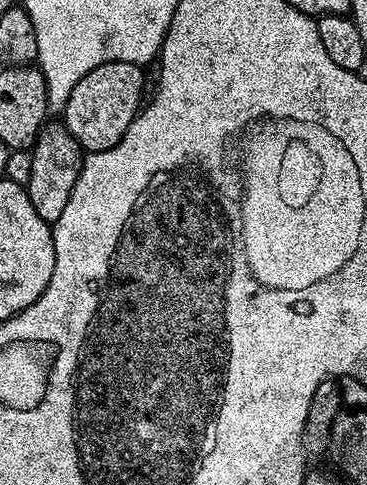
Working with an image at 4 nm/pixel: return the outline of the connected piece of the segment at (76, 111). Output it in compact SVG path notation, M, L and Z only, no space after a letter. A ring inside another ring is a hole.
M113 61L96 67L96 71L88 71L88 75L84 75L84 79L72 87L72 95L68 95L68 103L62 108L60 117L83 151L108 151L116 147L120 139L124 139L128 127L144 105L142 88L146 81L142 73L144 69L141 65Z

